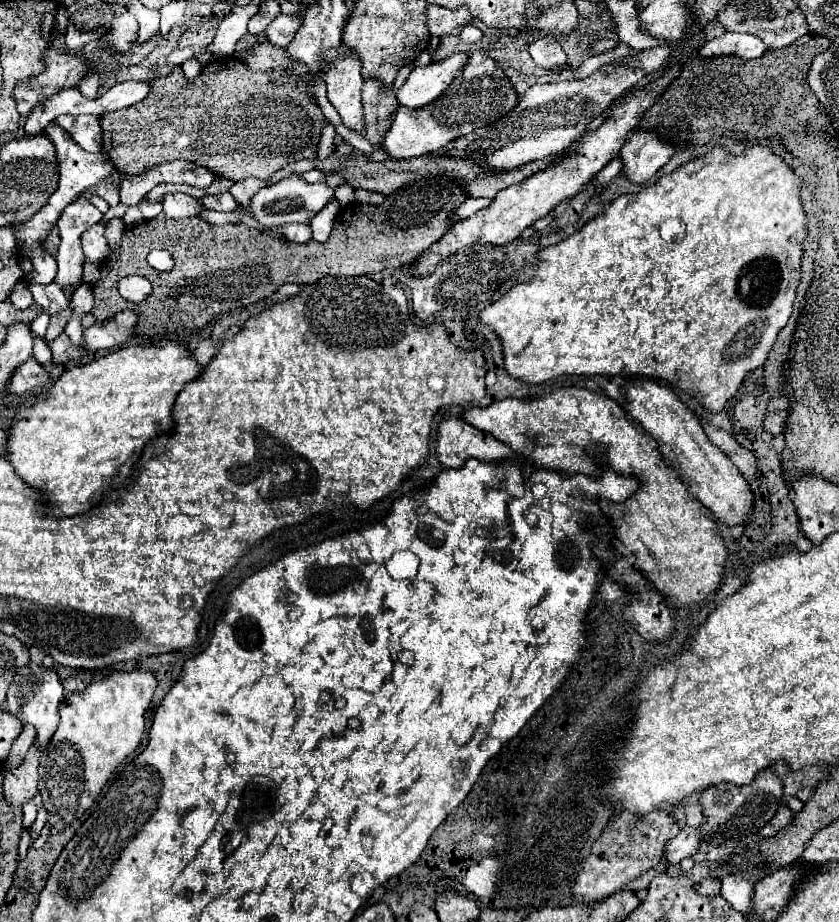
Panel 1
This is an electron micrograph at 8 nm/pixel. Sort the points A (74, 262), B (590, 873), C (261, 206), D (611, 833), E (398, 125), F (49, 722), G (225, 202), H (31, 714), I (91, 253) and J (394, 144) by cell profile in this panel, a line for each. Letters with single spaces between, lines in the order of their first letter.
A
B D
C
E J
F H
G
I

